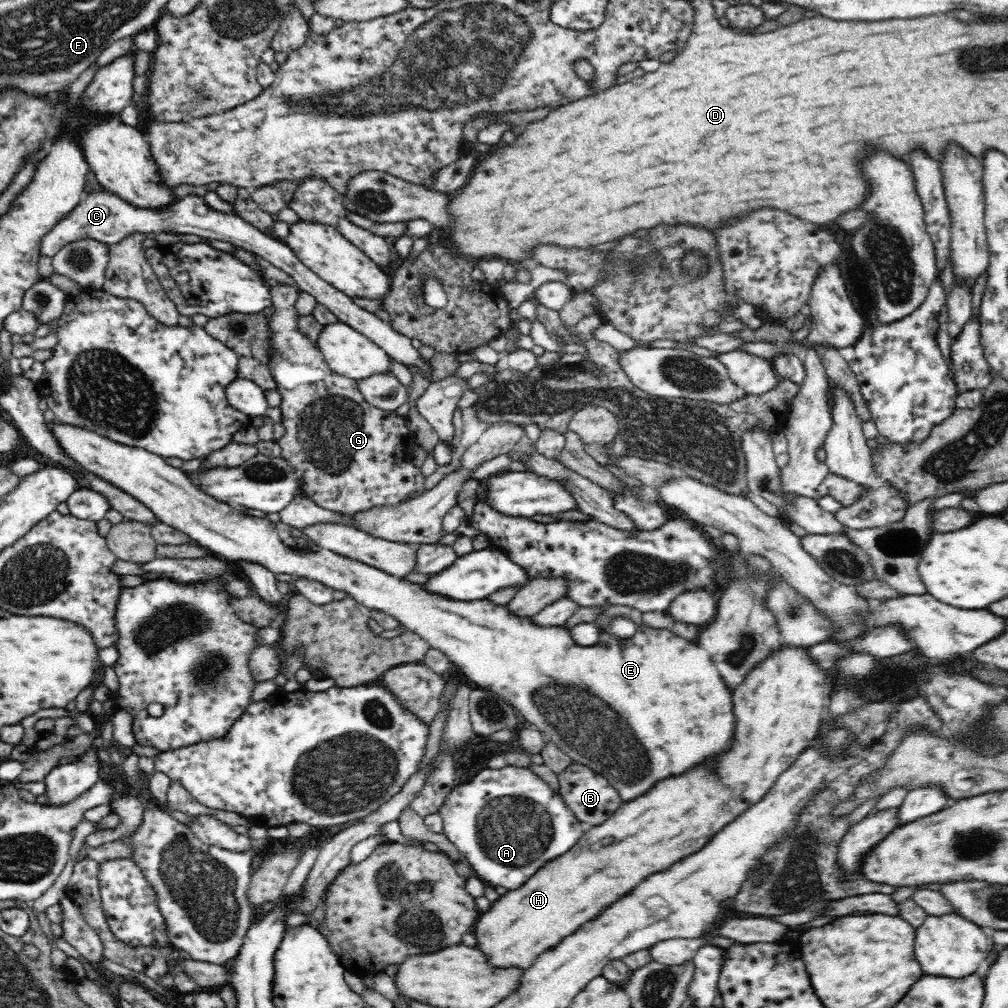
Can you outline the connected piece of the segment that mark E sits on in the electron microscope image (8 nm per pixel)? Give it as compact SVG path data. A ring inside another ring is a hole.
M55 419L46 421L45 425L59 449L72 462L137 498L158 515L162 523L186 533L196 545L210 554L230 562L244 560L260 563L275 574L318 580L334 590L346 592L373 610L394 615L407 632L415 632L431 648L450 657L464 677L475 682L479 688L488 689L509 701L527 723L536 727L544 738L554 741L574 762L604 776L610 786L617 790L621 804L644 796L660 780L682 776L692 768L708 766L712 772L716 772L718 756L728 752L734 744L736 718L732 692L714 668L706 650L692 644L695 641L688 642L671 630L656 630L642 625L637 627L634 636L627 639L601 632L595 646L578 646L570 630L563 626L536 628L529 618L514 616L505 606L498 606L487 598L460 602L428 594L420 585L406 583L382 570L316 547L298 528L282 522L272 524L269 518L240 514L236 507L218 502L198 490L186 472L172 467L160 455L149 450L126 446L93 430Z

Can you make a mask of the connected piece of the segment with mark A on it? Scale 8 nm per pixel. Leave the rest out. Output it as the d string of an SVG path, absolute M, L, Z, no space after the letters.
M513 765L482 770L468 784L455 787L446 795L438 813L443 822L443 833L464 855L474 874L489 886L504 886L508 891L520 888L547 862L566 854L586 831L586 826L575 817L563 796L546 780L529 768Z

